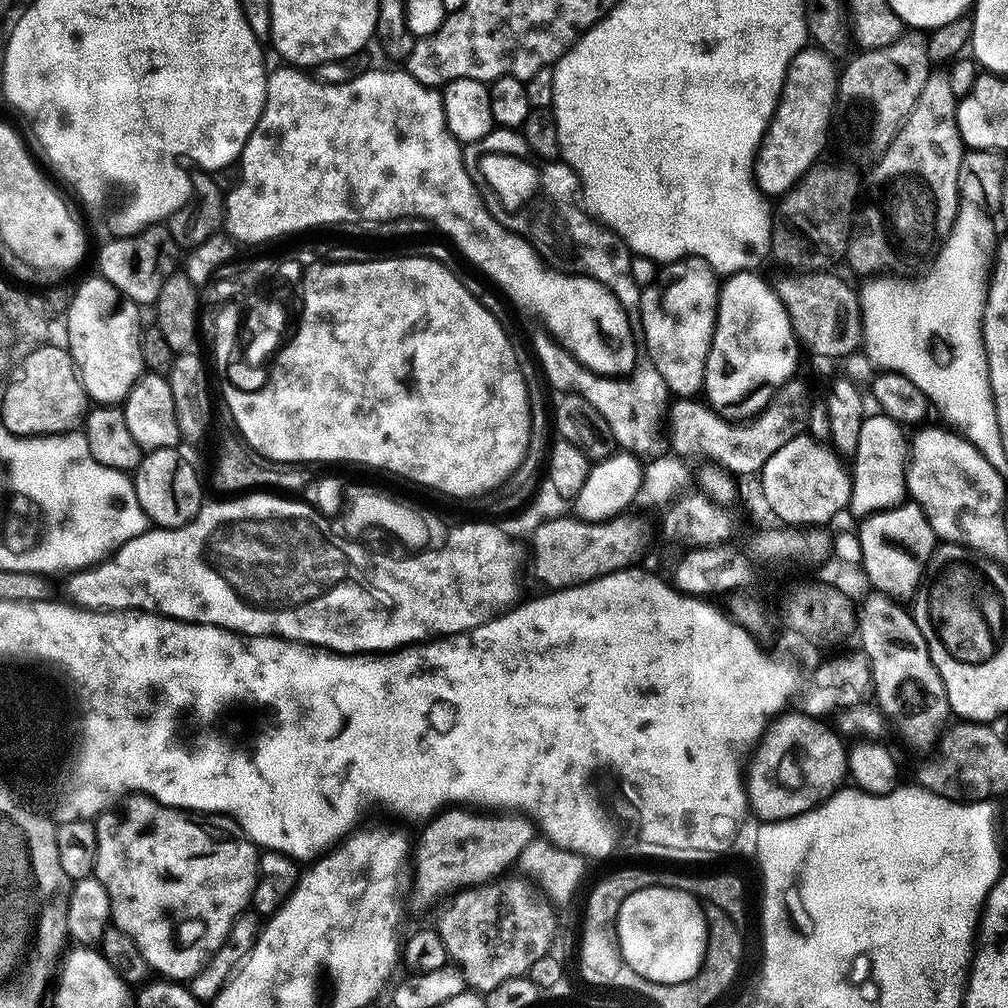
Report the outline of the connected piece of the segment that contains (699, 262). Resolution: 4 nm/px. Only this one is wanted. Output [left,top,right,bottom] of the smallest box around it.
[640,256,721,398]

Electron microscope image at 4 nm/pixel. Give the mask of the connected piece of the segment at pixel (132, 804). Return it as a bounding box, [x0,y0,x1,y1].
[94,794,260,982]

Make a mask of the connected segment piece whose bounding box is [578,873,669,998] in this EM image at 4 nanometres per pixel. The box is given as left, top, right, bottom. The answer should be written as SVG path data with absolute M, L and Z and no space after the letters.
M607 873L600 878L596 886L591 890L584 910L582 922L582 936L580 938L580 952L578 954L578 970L585 985L591 986L630 986L646 992L648 996L664 996L668 992L668 983L651 982L642 977L621 956L620 943L617 938L617 916L621 909L624 896L624 880L612 880Z

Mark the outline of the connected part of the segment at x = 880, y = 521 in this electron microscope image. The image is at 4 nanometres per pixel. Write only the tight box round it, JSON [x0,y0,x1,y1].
[858,502,938,598]

